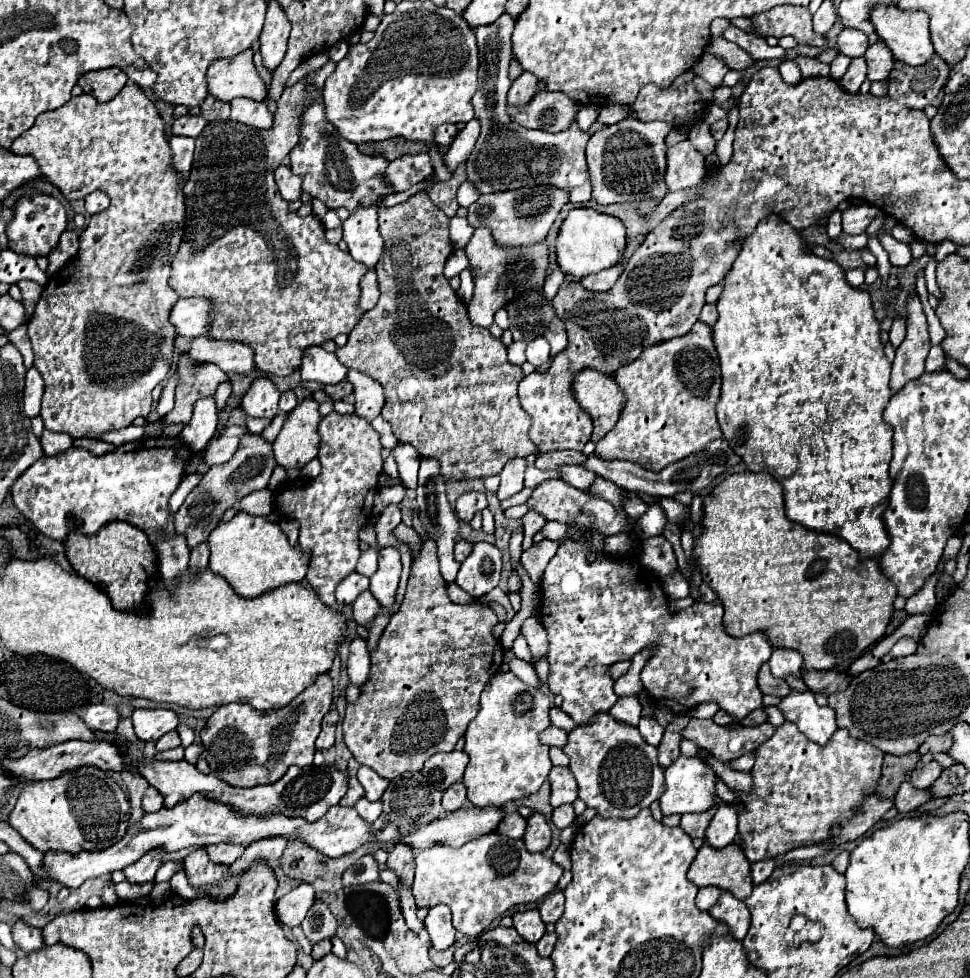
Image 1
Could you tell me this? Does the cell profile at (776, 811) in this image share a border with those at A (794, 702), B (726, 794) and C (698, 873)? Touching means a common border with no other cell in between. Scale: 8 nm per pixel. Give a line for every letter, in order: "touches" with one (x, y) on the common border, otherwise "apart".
A: touches (808, 737)
B: touches (736, 797)
C: touches (745, 854)

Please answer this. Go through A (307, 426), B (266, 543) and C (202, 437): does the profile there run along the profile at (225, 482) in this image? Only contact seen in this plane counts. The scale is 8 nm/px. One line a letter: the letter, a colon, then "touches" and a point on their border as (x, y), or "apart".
A: touches (274, 453)
B: touches (212, 529)
C: apart

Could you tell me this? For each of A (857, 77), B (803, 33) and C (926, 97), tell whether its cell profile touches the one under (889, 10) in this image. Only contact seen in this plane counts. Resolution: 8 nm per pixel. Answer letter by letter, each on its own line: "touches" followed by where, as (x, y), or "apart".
A: apart
B: apart
C: touches (915, 64)

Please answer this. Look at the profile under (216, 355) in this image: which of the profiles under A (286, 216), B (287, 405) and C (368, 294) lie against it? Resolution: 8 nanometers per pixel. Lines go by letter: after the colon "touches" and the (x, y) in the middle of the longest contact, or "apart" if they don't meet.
A: touches (236, 341)
B: apart
C: apart

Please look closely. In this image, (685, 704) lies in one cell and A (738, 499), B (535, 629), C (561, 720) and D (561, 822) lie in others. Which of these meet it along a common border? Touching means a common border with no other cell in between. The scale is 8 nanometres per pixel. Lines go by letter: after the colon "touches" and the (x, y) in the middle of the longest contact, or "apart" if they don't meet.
A: touches (744, 635)
B: touches (546, 632)
C: touches (568, 715)
D: apart

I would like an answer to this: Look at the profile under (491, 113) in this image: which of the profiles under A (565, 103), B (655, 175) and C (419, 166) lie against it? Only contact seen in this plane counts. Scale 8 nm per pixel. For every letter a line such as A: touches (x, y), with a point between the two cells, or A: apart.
A: touches (535, 128)
B: touches (588, 168)
C: apart

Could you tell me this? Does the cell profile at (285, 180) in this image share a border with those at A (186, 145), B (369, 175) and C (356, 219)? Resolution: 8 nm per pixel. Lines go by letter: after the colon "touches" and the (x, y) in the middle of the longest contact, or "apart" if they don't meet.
A: apart
B: touches (296, 174)
C: apart

